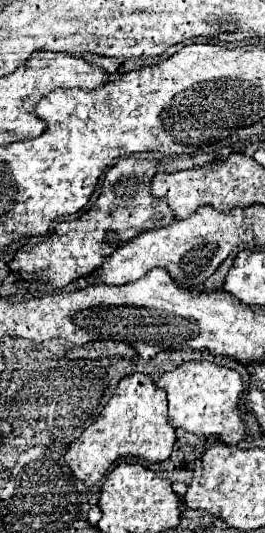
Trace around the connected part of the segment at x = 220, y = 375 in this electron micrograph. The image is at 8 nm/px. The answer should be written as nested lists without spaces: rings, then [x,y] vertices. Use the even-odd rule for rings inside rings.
[[[190,361],[158,379],[158,387],[168,393],[168,421],[194,435],[218,435],[228,445],[238,445],[246,437],[242,409],[242,377],[238,371],[210,363]]]

